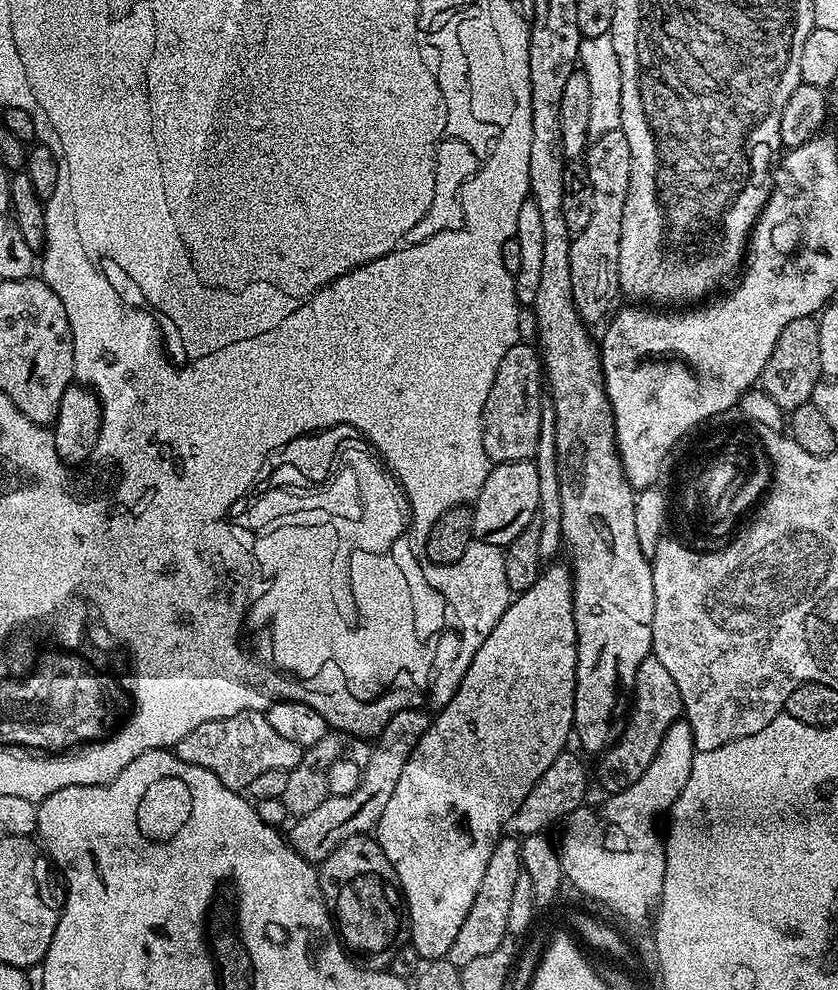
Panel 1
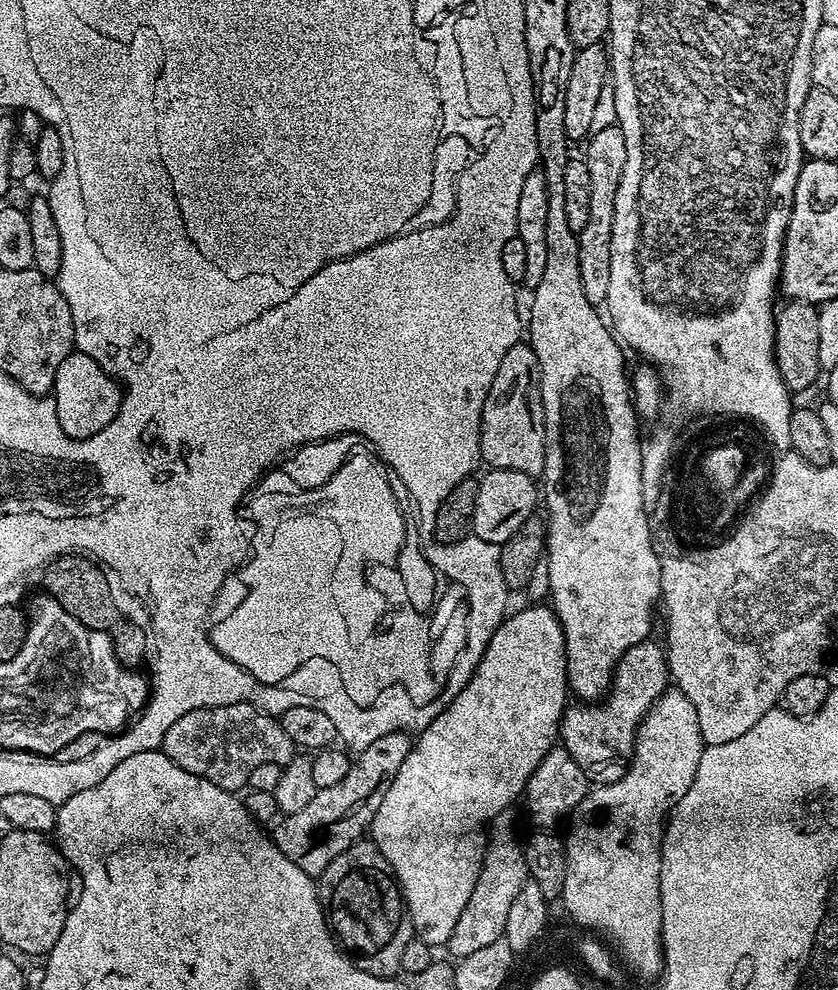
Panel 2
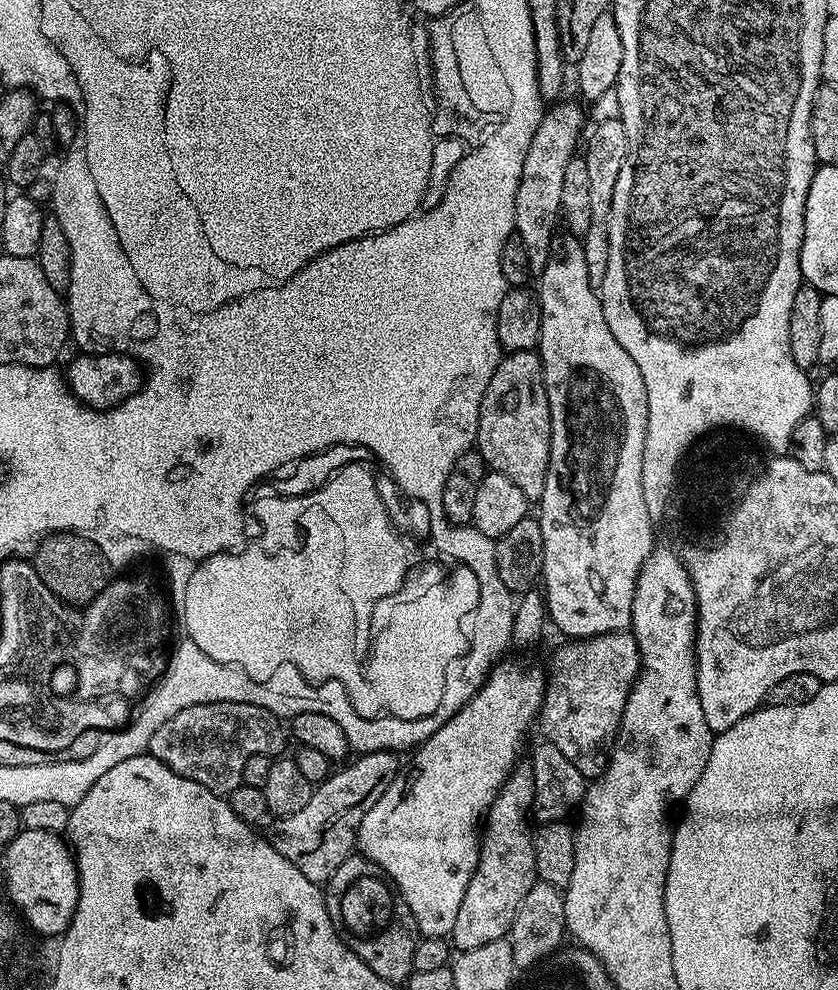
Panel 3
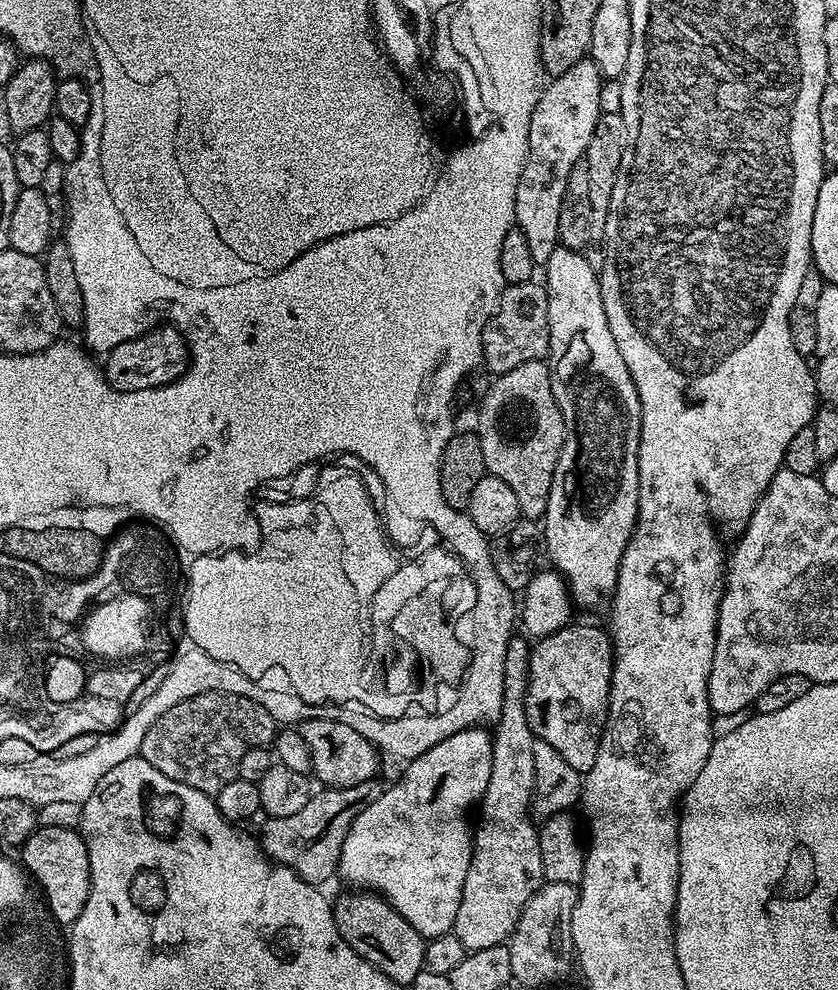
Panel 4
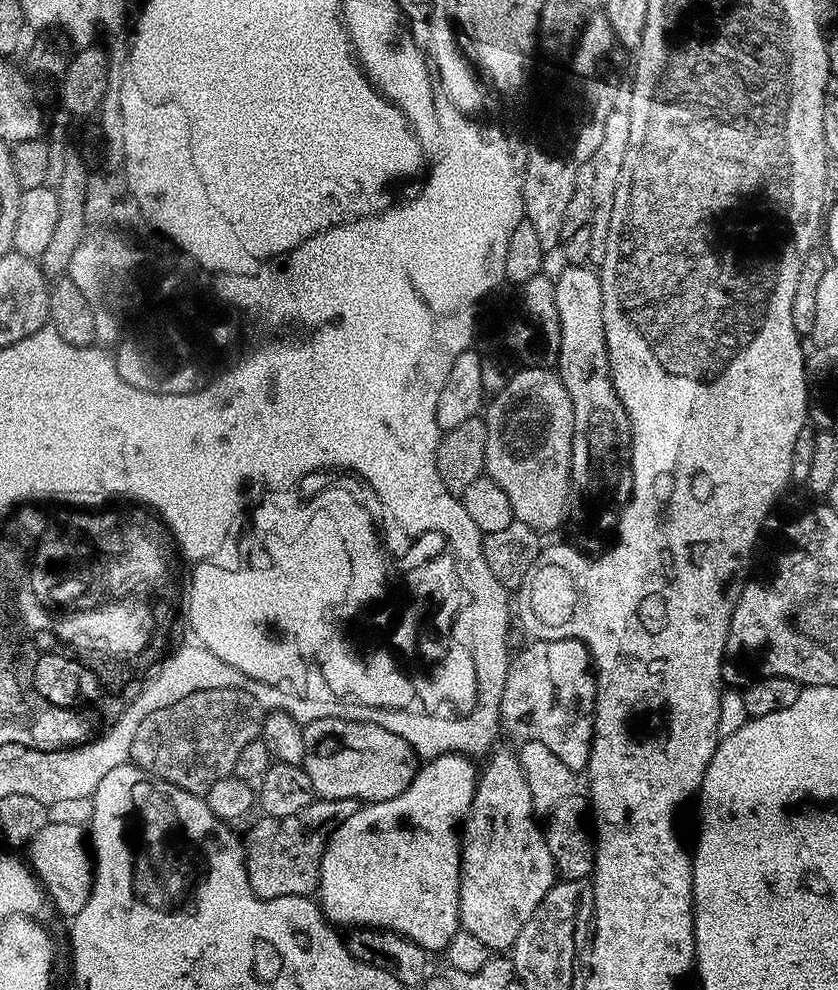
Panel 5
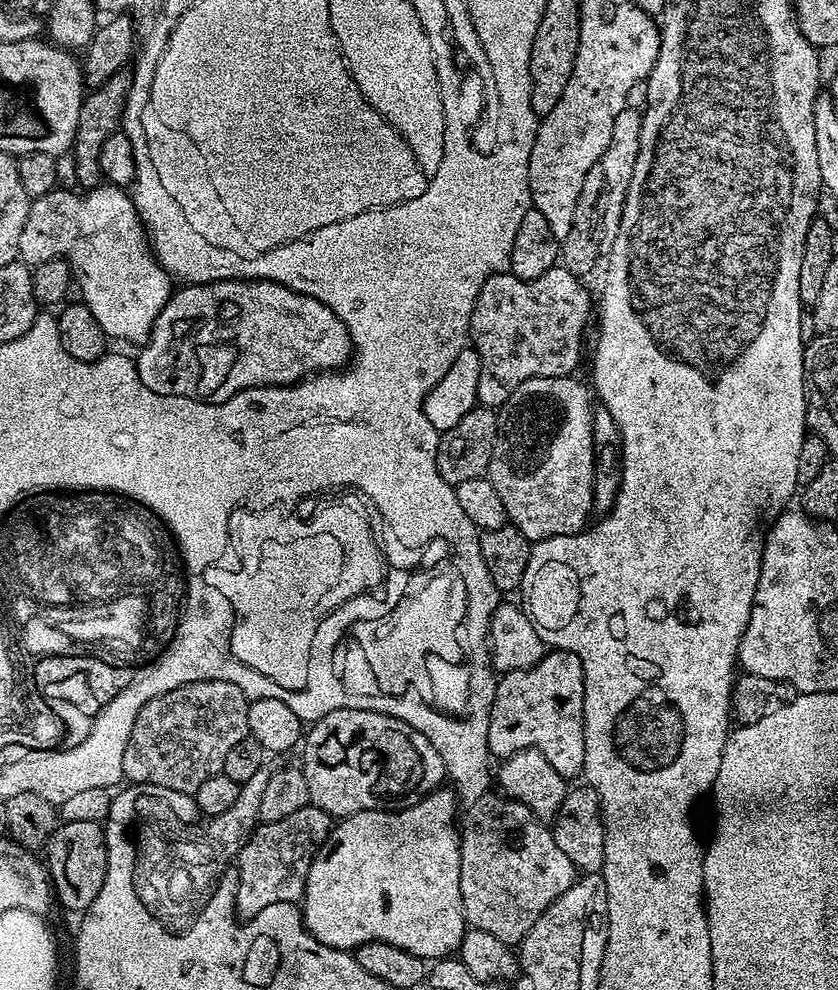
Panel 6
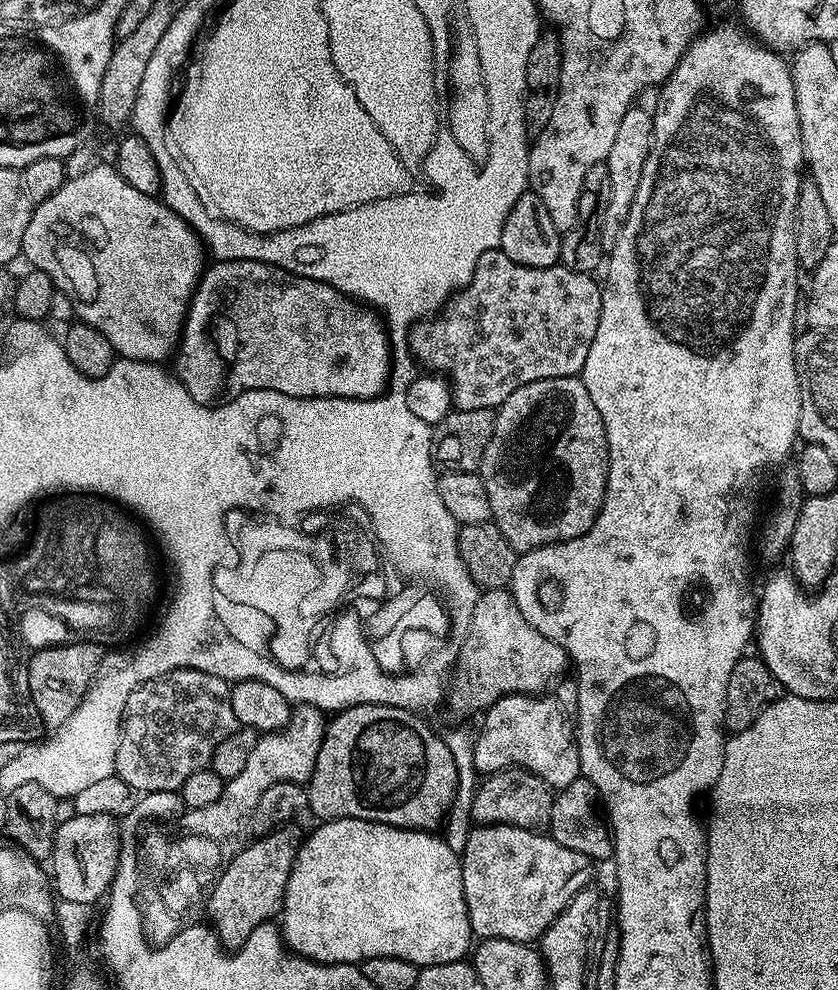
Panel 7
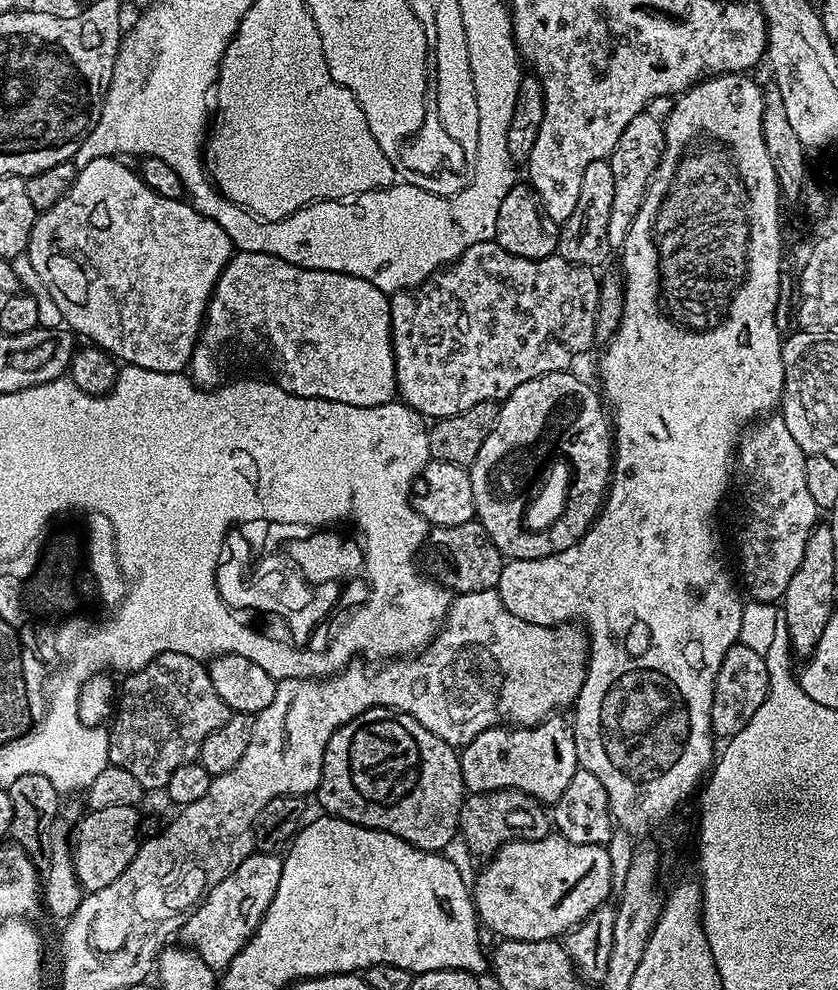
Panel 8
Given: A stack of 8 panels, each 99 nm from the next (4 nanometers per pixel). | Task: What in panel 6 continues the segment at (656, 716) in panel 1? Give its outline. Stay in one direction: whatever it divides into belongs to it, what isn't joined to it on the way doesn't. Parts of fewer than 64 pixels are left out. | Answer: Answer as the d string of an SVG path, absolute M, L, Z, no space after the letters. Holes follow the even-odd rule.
M549 651L533 668L505 672L497 679L488 751L493 757L507 758L527 748L541 752L569 782L584 771L584 671L573 652Z

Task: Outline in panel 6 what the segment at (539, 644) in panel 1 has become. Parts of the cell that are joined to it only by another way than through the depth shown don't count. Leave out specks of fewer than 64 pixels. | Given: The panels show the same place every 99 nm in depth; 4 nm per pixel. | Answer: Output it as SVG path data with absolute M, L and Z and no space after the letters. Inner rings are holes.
M441 786L414 806L404 808L401 812L359 812L353 816L343 817L333 827L328 839L317 847L316 855L313 856L306 874L302 911L304 924L308 927L309 934L318 942L331 948L355 950L361 948L363 944L389 944L398 946L398 950L406 950L425 962L435 962L451 957L459 949L460 943L464 941L466 931L462 890L460 889L460 833L457 825L452 825L452 819L456 816L456 808L458 809L458 797L455 791L451 787Z

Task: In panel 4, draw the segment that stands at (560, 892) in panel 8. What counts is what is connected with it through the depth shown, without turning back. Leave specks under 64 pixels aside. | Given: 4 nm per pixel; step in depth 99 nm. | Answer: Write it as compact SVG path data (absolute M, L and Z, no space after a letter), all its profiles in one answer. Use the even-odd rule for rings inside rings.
M513 634L508 639L506 658L502 662L504 679L502 710L490 732L492 737L490 782L486 782L486 794L478 805L480 821L477 824L475 821L474 824L470 870L466 870L466 882L462 886L462 902L458 902L458 918L454 918L452 927L458 942L462 942L462 946L468 952L486 950L486 946L505 943L518 926L518 918L522 918L522 910L526 902L530 902L530 898L545 883L540 853L540 834L530 815L534 790L534 737L526 718L526 690L530 678L531 653L532 644L523 635Z

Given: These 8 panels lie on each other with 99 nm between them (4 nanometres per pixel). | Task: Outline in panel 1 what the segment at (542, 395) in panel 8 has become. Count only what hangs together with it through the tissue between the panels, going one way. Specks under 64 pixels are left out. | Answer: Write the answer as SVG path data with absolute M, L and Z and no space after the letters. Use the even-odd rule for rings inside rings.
M527 342L510 346L502 362L498 362L494 386L490 386L490 398L486 398L484 407L482 446L486 446L486 454L493 465L534 460L542 419L541 399L542 361L539 351L533 345L531 348Z

